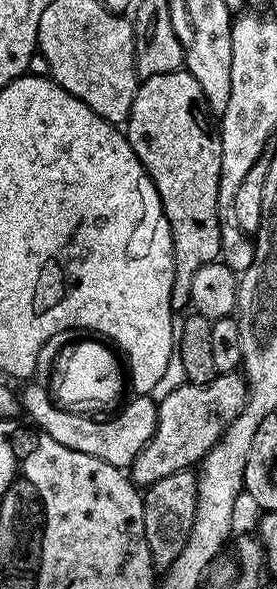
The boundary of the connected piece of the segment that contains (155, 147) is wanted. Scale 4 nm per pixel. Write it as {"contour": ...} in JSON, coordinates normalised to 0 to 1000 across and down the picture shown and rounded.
{"contour":[[[671,115],[625,121],[632,131],[606,131],[596,127],[552,127],[560,138],[542,138],[523,132],[509,138],[498,151],[487,153],[487,166],[473,177],[473,194],[458,197],[451,207],[451,231],[458,239],[480,250],[480,256],[495,263],[495,270],[523,284],[523,290],[538,297],[538,304],[552,311],[552,317],[567,324],[567,331],[581,338],[581,351],[588,363],[603,367],[603,377],[617,387],[617,404],[625,406],[625,433],[632,435],[632,472],[625,474],[625,494],[617,496],[617,523],[621,526],[646,528],[646,525],[675,525],[690,509],[690,482],[697,480],[697,467],[711,467],[711,460],[726,453],[740,453],[758,443],[794,441],[798,431],[791,419],[798,416],[798,357],[791,353],[791,312],[798,311],[798,243],[791,241],[787,224],[747,221],[747,205],[733,200],[740,194],[740,173],[726,161],[726,148],[711,141],[711,134],[697,134],[697,127],[679,124]]]}

